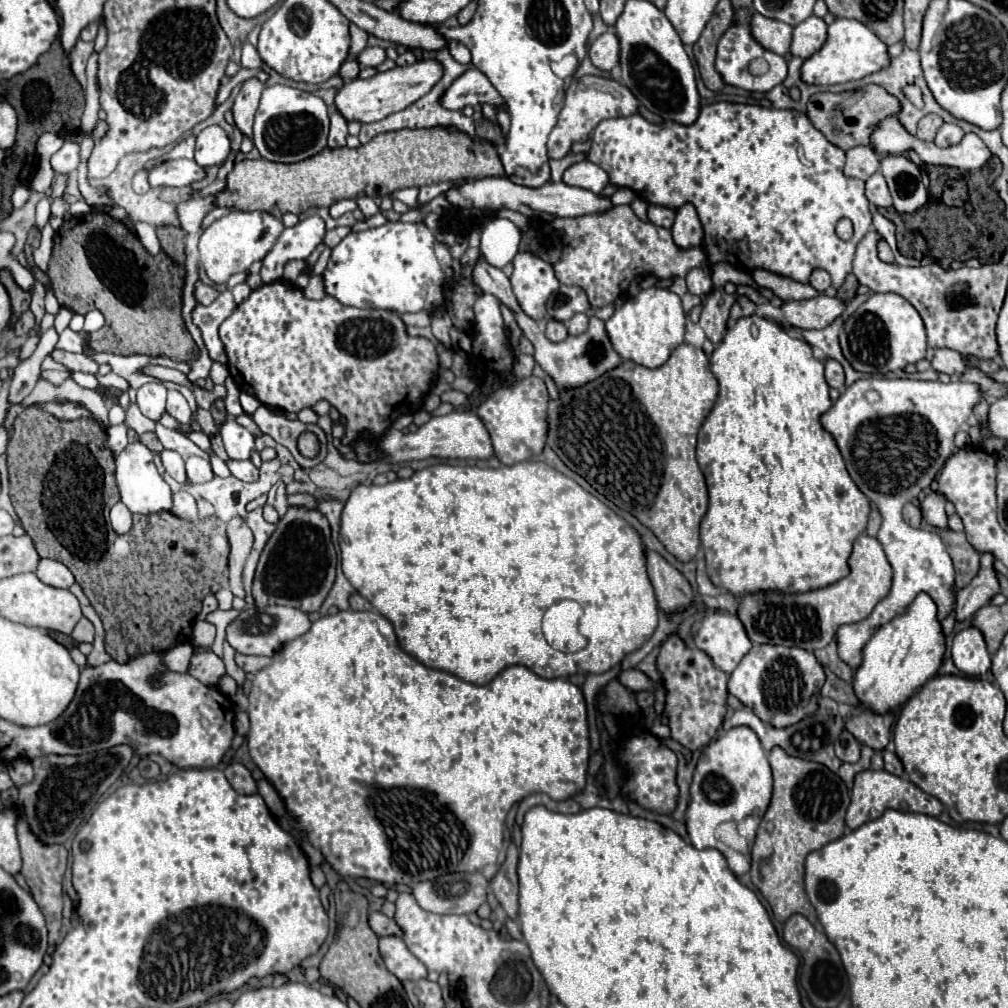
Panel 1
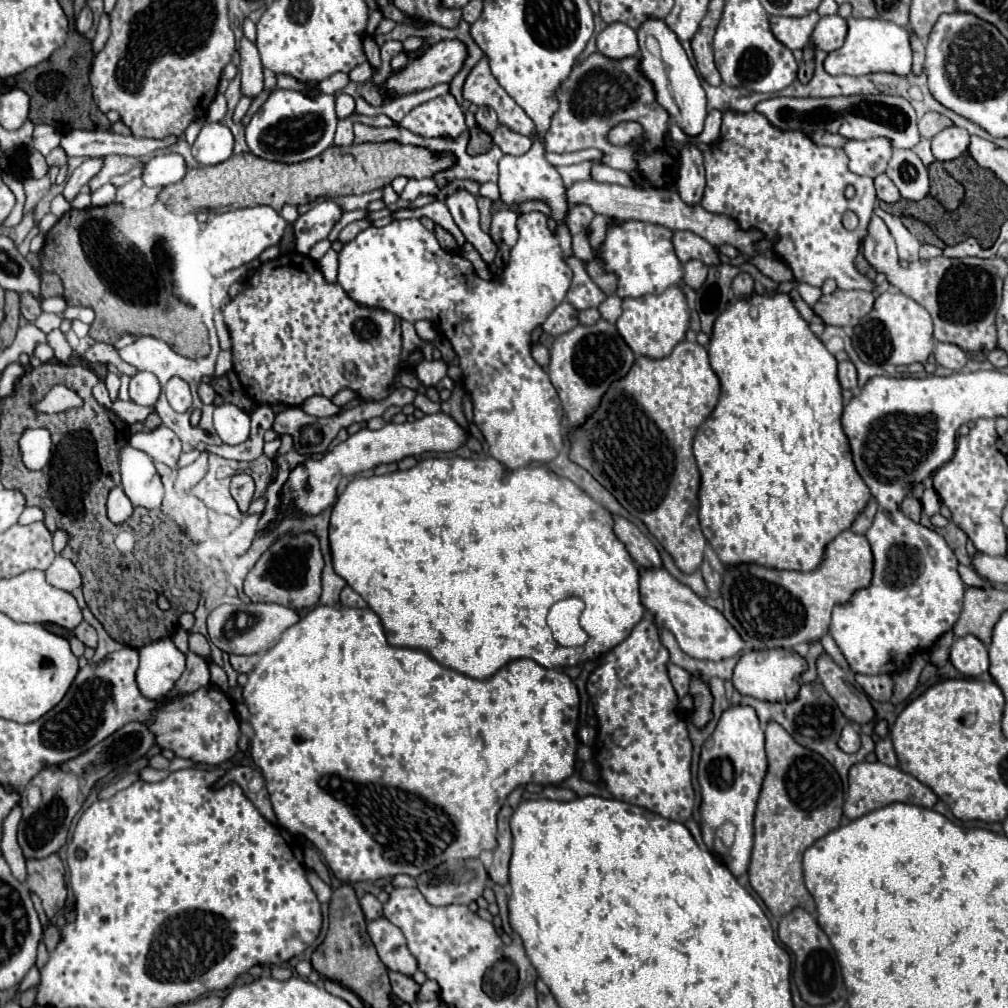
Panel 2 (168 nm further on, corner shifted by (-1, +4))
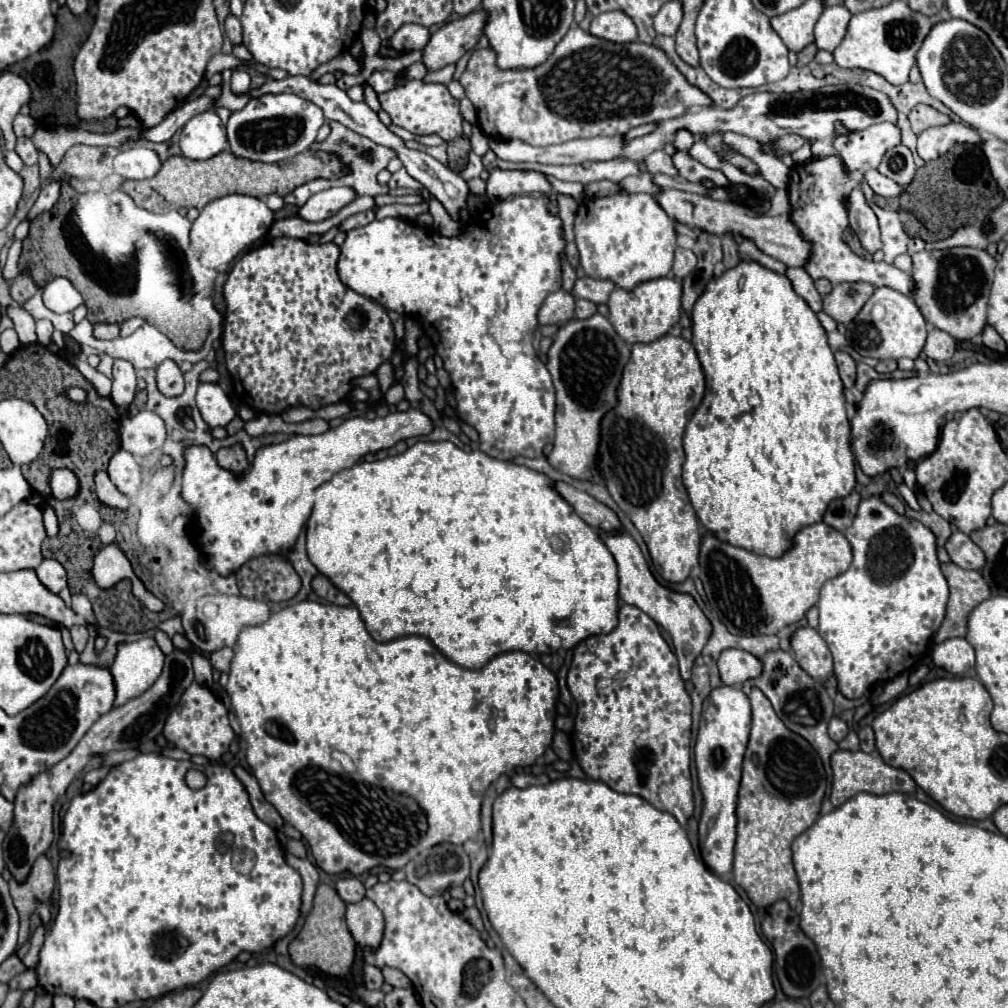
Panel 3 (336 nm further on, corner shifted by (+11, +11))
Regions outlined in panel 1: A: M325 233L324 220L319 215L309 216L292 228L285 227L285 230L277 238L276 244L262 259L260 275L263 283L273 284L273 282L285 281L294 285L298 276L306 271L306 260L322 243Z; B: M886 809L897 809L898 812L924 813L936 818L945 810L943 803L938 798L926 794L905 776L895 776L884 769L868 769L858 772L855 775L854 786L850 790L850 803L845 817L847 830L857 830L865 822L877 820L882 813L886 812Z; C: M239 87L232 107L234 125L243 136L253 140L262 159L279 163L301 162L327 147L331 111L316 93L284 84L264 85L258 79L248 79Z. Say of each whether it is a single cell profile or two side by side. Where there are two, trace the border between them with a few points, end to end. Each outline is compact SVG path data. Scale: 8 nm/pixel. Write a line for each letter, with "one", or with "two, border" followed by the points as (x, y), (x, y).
A: two, border (305, 261), (303, 259), (289, 261), (282, 268), (282, 280)
B: one
C: two, border (264, 85), (253, 117), (252, 138)

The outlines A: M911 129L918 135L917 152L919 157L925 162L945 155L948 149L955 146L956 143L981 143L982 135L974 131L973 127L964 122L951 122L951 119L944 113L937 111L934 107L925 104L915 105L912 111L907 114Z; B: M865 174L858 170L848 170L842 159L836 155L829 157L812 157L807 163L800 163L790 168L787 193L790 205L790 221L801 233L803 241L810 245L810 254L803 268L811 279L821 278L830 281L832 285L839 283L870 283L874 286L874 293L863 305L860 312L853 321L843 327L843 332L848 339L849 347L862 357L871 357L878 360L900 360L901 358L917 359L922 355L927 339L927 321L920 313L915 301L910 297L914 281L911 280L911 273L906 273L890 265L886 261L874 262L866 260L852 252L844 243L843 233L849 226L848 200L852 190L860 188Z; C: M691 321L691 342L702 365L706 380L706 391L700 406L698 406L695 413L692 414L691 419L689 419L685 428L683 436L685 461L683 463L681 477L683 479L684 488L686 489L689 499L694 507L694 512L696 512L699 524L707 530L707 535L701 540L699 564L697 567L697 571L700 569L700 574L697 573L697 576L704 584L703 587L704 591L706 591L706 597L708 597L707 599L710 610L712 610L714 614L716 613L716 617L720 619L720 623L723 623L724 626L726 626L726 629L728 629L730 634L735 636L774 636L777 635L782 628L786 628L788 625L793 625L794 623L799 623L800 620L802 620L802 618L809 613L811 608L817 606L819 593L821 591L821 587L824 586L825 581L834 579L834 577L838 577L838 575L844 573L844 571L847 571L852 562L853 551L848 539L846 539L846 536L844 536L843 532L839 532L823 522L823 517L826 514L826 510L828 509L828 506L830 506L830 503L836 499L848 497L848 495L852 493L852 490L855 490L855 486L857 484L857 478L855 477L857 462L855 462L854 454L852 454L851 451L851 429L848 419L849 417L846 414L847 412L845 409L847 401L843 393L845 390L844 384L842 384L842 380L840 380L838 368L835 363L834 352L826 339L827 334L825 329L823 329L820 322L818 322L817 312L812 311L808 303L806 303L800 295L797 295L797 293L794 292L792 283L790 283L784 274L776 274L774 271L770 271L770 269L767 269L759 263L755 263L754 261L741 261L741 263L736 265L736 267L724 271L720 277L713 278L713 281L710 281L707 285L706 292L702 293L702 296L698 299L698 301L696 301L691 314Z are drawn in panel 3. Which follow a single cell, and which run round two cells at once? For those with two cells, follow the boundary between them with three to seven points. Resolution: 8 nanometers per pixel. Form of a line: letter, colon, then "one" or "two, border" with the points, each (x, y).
A: two, border (950, 122), (930, 126), (917, 134)
B: two, border (875, 288), (877, 286), (889, 286), (909, 296)
C: two, border (822, 522), (805, 526), (793, 538), (793, 545), (776, 557), (733, 546), (707, 532)

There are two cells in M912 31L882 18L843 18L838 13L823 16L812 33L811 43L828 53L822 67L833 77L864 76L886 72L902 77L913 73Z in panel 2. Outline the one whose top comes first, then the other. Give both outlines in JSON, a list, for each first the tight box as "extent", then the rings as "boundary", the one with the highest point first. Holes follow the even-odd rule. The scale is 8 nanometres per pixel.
[{"extent":[811,13,847,52],"boundary":[[[838,13],[823,16],[814,28],[811,43],[820,51],[835,52],[844,45],[847,32],[847,18]]]},{"extent":[822,18,913,77],"boundary":[[[847,18],[848,32],[844,45],[829,52],[822,67],[833,77],[864,76],[873,72],[886,72],[902,77],[913,73],[912,31],[882,18]]]}]

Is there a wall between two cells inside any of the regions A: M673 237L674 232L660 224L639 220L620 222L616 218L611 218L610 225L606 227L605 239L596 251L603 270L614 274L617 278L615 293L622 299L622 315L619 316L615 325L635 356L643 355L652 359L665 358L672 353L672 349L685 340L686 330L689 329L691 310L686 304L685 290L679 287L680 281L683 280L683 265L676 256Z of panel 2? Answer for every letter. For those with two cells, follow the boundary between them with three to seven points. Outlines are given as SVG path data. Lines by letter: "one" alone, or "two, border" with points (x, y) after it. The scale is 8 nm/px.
A: two, border (678, 285), (670, 285), (660, 293), (646, 293), (637, 297), (624, 297), (622, 299)

